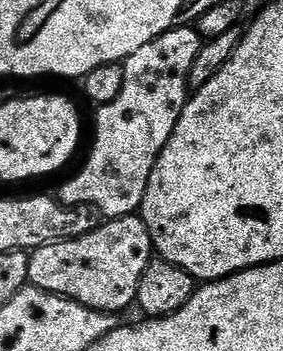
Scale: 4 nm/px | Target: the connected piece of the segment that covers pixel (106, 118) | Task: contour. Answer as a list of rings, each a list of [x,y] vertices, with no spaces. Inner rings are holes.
[[[193,25],[177,26],[164,32],[156,40],[144,44],[144,48],[136,48],[136,52],[132,52],[132,56],[128,56],[121,63],[124,88],[120,88],[120,96],[116,96],[112,104],[97,107],[98,115],[94,118],[94,147],[91,148],[90,159],[83,164],[82,171],[63,184],[60,198],[65,205],[88,206],[103,215],[106,213],[107,219],[125,218],[127,214],[133,214],[141,207],[148,180],[152,176],[152,168],[156,168],[160,152],[164,152],[172,132],[176,132],[176,124],[192,93],[192,64],[202,51],[203,45],[204,39]]]

